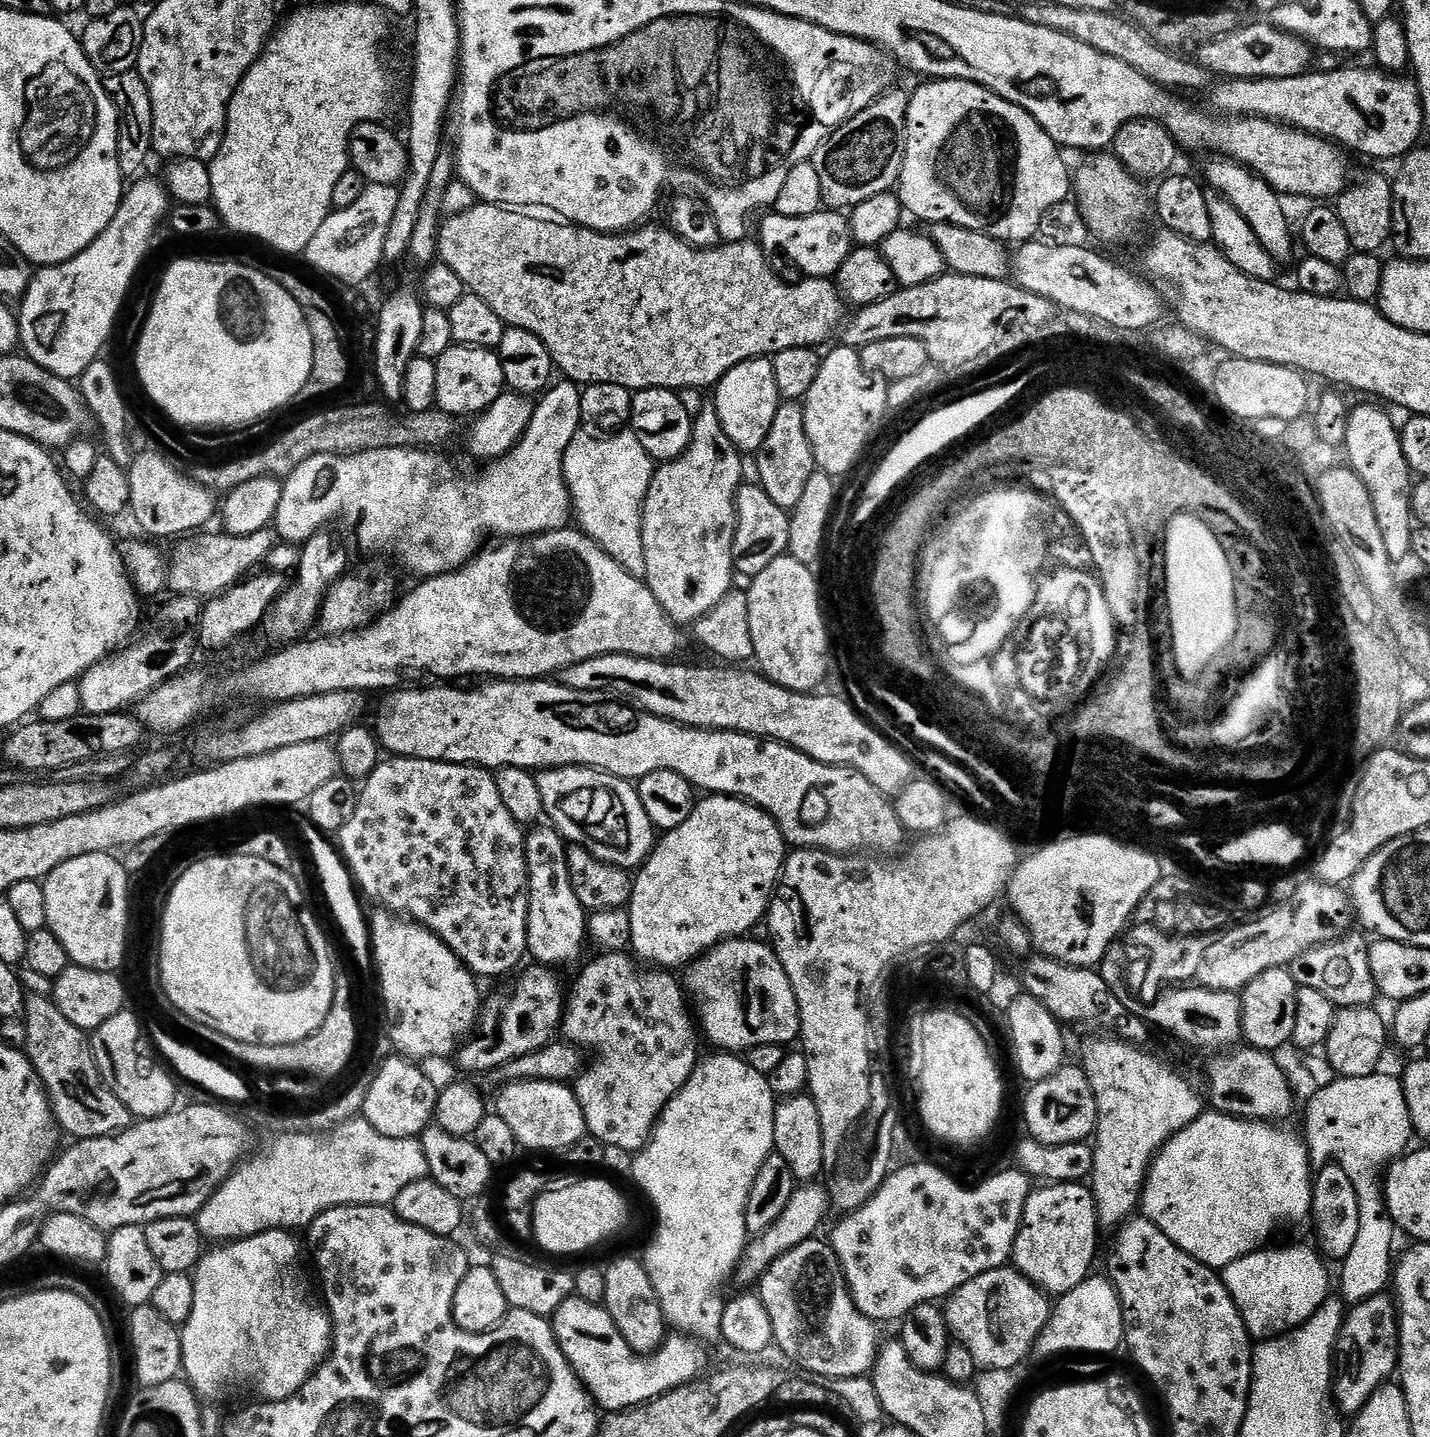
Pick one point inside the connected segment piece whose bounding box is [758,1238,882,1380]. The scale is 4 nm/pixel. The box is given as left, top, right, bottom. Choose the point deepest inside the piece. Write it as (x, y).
(833, 1340)

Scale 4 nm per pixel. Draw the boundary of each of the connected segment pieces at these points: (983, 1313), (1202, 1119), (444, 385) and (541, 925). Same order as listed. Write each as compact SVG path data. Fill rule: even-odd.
M1005 1266L966 1282L966 1286L947 1297L942 1311L951 1339L966 1346L974 1356L977 1369L982 1370L985 1364L992 1364L992 1344L996 1344L996 1352L1026 1353L1028 1343L1037 1341L1041 1329L1048 1324L1052 1309L1051 1299L1045 1293Z
M1204 1110L1201 1111L1201 1114L1197 1120L1193 1122L1190 1126L1186 1126L1183 1128L1181 1132L1178 1134L1174 1134L1170 1137L1166 1143L1164 1143L1164 1147L1160 1149L1159 1152L1156 1153L1150 1167L1148 1170L1148 1178L1144 1181L1144 1190L1142 1193L1142 1212L1147 1219L1152 1220L1154 1222L1154 1226L1158 1226L1158 1230L1162 1230L1162 1234L1166 1234L1166 1238L1170 1238L1170 1242L1174 1242L1174 1246L1178 1246L1183 1252L1186 1254L1190 1254L1194 1257L1200 1264L1204 1264L1207 1268L1211 1268L1213 1270L1222 1270L1226 1266L1230 1266L1235 1260L1241 1260L1242 1257L1248 1256L1251 1252L1257 1251L1261 1247L1260 1239L1263 1236L1268 1236L1272 1231L1275 1230L1276 1224L1280 1224L1283 1220L1308 1220L1310 1213L1312 1211L1312 1194L1313 1194L1313 1183L1314 1183L1314 1165L1312 1161L1309 1159L1309 1150L1306 1147L1305 1141L1301 1139L1299 1136L1291 1136L1288 1132L1283 1132L1283 1127L1273 1126L1268 1122L1249 1122L1244 1118L1237 1118L1234 1116L1230 1116L1227 1114L1221 1114L1215 1110Z
M453 346L446 349L436 361L435 407L452 417L475 417L477 414L483 414L498 397L505 395L505 392L502 362L495 351Z
M533 827L526 836L528 951L537 965L542 960L572 956L572 952L576 952L576 944L583 948L586 944L586 909L576 896L569 876L566 841L555 827L540 827Z

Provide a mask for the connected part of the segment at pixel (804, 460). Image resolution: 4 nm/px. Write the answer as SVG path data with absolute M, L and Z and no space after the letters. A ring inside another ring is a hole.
M786 400L778 406L778 414L774 414L774 423L770 425L770 434L766 434L766 442L762 442L760 451L755 453L756 476L761 488L770 494L770 499L785 510L794 509L805 493L806 482L818 471L814 450L810 446L810 438L806 438L806 418L803 403Z

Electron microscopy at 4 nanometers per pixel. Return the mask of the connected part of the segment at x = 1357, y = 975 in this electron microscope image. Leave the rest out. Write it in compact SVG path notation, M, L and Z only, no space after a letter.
M1356 936L1350 937L1349 940L1340 939L1307 948L1301 956L1296 957L1290 965L1293 978L1301 988L1319 990L1320 993L1326 994L1326 998L1330 998L1330 1002L1334 1002L1337 1009L1367 1008L1375 1005L1378 993L1365 942L1363 944Z

